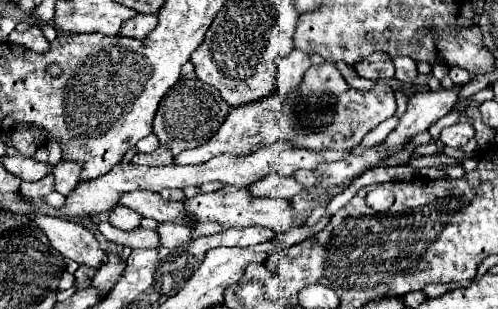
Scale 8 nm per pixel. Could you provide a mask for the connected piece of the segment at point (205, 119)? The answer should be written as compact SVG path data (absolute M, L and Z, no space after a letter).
M198 78L192 80L180 80L176 82L168 94L162 98L156 118L154 118L154 134L160 140L160 146L168 148L174 156L178 156L184 150L196 148L202 142L208 142L222 122L226 120L226 114L230 112L230 106L222 100L218 90L214 86L200 82Z

